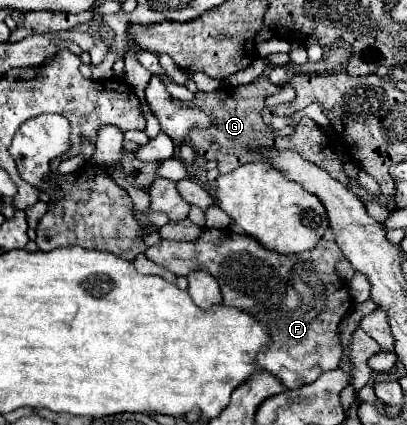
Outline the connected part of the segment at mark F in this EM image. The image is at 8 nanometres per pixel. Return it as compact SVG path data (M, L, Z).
M230 227L204 229L202 235L190 243L162 239L158 245L148 247L146 257L178 277L186 277L196 269L204 269L216 277L222 287L224 305L236 307L268 327L270 343L258 351L256 363L288 389L308 385L324 371L340 365L342 345L338 325L350 311L352 299L348 287L334 271L336 261L342 257L334 241L322 239L314 249L300 255L280 255L262 247L262 243L258 251L254 237L240 235Z

